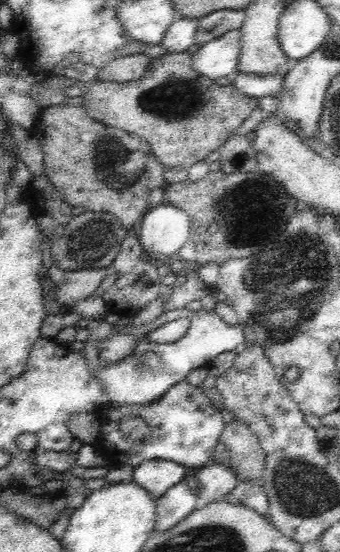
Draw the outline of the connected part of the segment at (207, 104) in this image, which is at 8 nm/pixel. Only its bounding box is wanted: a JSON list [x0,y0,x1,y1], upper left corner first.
[83,50,258,167]

